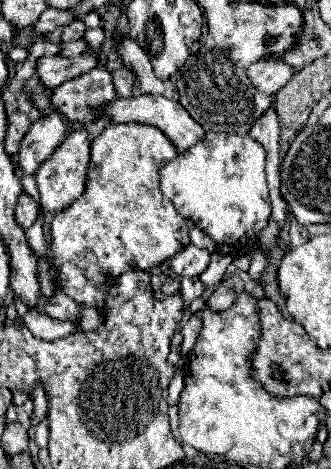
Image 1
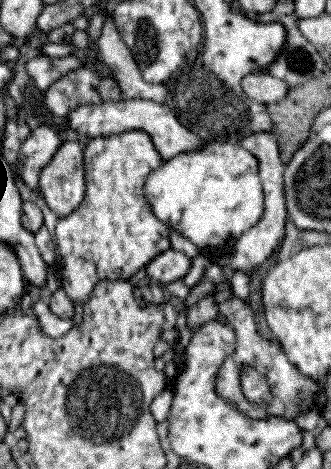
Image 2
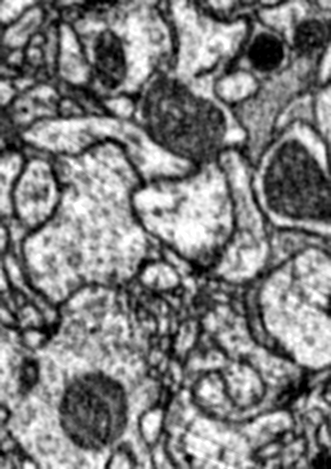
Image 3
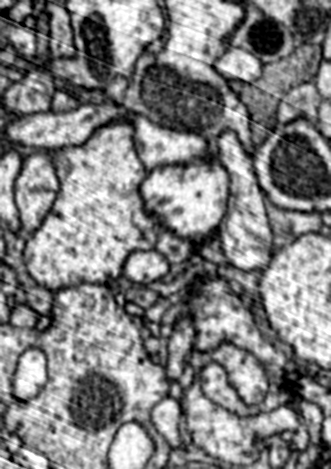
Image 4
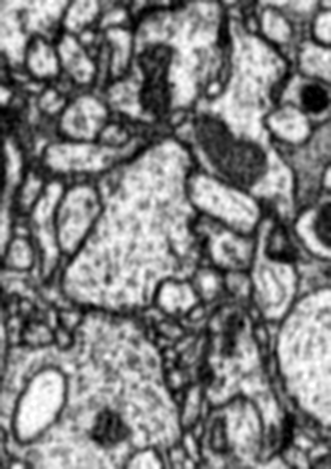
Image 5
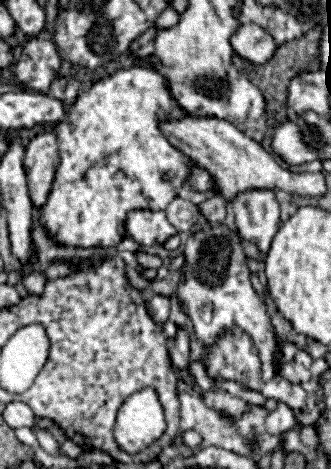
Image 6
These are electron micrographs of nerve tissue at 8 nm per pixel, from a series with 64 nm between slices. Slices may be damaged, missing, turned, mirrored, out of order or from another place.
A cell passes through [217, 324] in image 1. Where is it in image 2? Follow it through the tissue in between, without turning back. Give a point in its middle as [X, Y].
[206, 431]

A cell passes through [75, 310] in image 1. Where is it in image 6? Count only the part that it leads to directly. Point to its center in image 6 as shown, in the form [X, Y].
[2, 297]

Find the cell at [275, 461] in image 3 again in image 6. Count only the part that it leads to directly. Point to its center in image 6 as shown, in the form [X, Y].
[282, 420]

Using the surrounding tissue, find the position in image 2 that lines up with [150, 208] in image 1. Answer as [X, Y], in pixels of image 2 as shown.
[133, 216]

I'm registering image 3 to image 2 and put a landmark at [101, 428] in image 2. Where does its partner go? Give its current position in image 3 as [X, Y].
[92, 438]

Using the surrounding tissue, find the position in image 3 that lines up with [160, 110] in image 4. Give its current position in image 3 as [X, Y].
[164, 132]

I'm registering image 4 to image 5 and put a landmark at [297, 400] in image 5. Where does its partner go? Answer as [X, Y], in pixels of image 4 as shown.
[296, 349]

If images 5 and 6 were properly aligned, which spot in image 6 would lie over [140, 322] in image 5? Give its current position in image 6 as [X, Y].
[119, 257]

